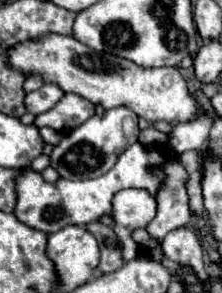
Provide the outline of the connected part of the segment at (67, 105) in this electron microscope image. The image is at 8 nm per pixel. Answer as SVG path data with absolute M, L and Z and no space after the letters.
M64 95L58 101L58 105L54 105L54 109L38 115L34 123L38 127L52 127L58 133L70 133L92 115L94 115L94 105L88 105L84 97Z

